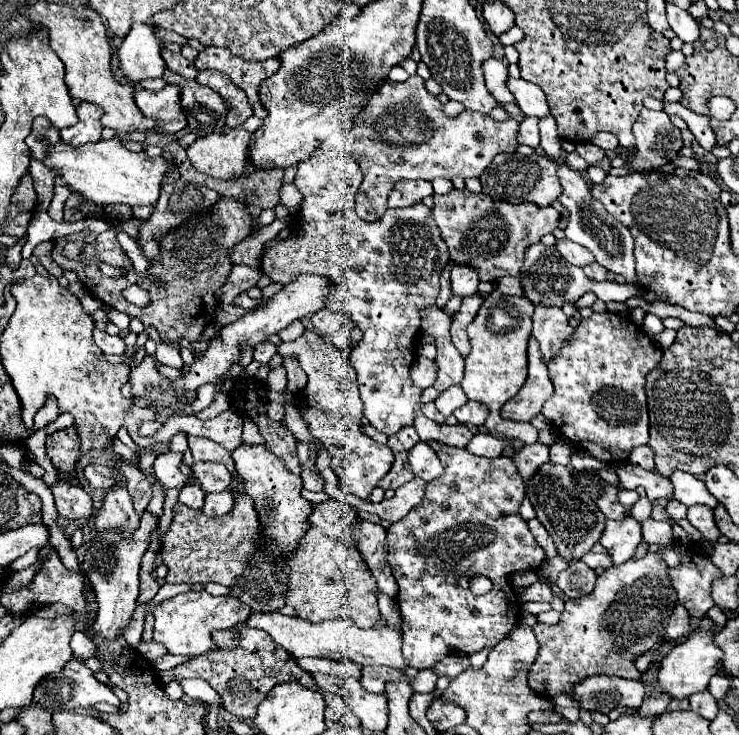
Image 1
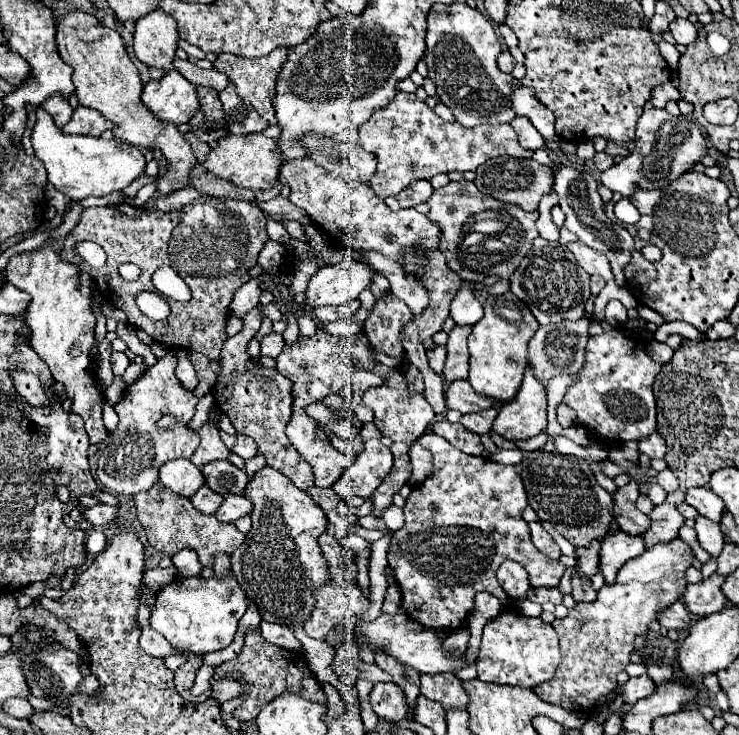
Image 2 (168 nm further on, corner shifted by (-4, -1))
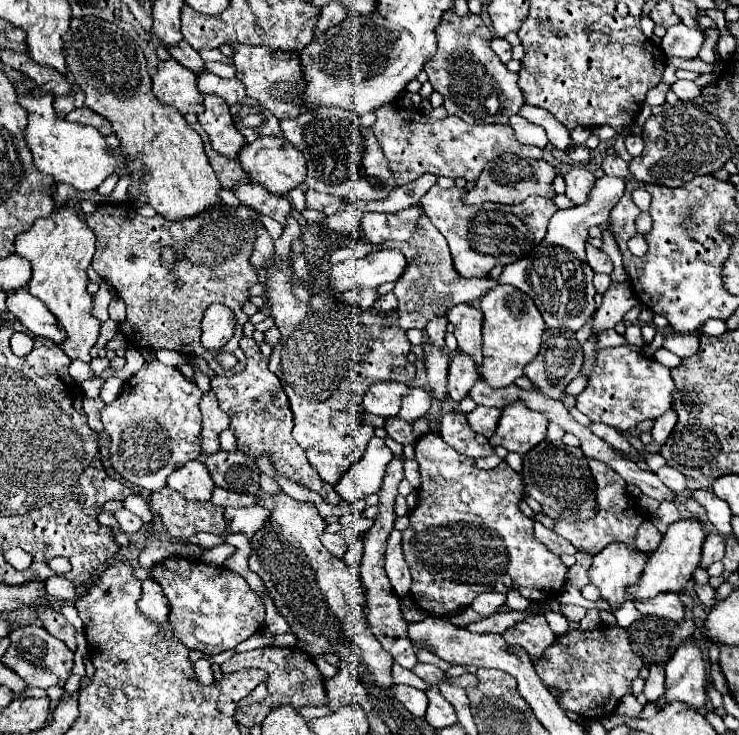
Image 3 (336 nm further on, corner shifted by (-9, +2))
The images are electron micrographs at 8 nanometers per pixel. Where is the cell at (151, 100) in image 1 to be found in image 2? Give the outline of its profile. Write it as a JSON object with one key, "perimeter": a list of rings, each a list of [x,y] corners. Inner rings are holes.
{"perimeter":[[[169,71],[159,81],[147,83],[143,87],[141,99],[157,119],[175,125],[189,123],[199,107],[195,85],[177,71]]]}

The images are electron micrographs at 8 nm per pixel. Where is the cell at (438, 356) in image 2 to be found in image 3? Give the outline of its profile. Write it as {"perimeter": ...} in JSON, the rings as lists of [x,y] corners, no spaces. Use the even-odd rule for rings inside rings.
{"perimeter":[[[436,316],[434,320],[430,320],[430,324],[426,324],[428,340],[430,340],[434,346],[444,346],[446,324],[448,324],[448,318],[446,318],[446,316]]]}

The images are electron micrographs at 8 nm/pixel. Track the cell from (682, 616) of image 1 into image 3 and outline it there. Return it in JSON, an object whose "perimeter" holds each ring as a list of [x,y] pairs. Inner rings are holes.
{"perimeter":[[[662,592],[650,600],[634,600],[634,604],[646,616],[662,616],[674,622],[680,622],[684,616],[684,606],[678,594],[672,594],[672,592]]]}

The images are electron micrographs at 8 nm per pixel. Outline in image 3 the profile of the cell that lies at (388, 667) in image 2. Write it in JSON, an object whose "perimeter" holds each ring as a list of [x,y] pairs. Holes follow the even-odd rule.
{"perimeter":[[[394,458],[388,468],[386,468],[386,476],[384,476],[384,486],[380,490],[380,504],[378,504],[378,516],[376,516],[376,522],[374,526],[366,532],[366,540],[364,540],[364,560],[362,560],[362,584],[366,588],[366,604],[368,604],[368,624],[374,632],[374,636],[378,638],[378,642],[382,644],[382,648],[386,652],[392,654],[394,662],[412,670],[414,664],[418,662],[416,660],[416,650],[412,646],[412,642],[408,640],[408,634],[406,634],[406,622],[402,620],[402,614],[400,614],[400,604],[398,604],[398,596],[394,596],[394,590],[390,588],[390,582],[386,580],[386,572],[382,568],[384,560],[384,550],[386,550],[386,538],[388,534],[394,530],[394,520],[396,520],[396,514],[394,514],[394,502],[396,502],[396,484],[400,484],[404,480],[404,466],[398,458]]]}

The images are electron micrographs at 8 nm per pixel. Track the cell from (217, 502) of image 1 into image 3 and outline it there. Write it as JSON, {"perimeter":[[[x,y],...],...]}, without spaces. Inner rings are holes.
{"perimeter":[[[254,504],[248,508],[226,508],[224,518],[228,522],[230,534],[242,532],[248,538],[252,538],[258,530],[266,526],[266,522],[270,520],[270,512],[264,506]]]}

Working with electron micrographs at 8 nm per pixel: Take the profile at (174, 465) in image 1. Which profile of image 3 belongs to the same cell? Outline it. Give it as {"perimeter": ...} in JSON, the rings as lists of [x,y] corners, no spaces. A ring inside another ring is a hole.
{"perimeter":[[[194,460],[178,468],[178,472],[170,474],[168,486],[180,492],[186,500],[200,500],[200,502],[208,502],[214,490],[214,482],[208,474],[208,468],[200,460]]]}

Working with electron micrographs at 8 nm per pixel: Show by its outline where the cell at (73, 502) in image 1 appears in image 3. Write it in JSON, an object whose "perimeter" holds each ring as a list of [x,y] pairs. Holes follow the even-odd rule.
{"perimeter":[[[126,508],[116,510],[116,518],[120,522],[120,530],[124,530],[126,534],[134,534],[134,532],[138,532],[144,526],[142,520],[138,516],[134,516],[132,512],[128,512]]]}

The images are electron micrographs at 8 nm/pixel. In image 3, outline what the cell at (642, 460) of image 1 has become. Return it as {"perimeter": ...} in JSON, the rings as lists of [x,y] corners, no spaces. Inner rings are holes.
{"perimeter":[[[674,410],[664,412],[664,416],[660,416],[660,418],[656,420],[654,428],[652,428],[652,438],[654,438],[654,442],[664,444],[664,442],[666,442],[666,438],[670,436],[670,432],[674,430],[676,422],[678,422],[678,414],[676,414]]]}

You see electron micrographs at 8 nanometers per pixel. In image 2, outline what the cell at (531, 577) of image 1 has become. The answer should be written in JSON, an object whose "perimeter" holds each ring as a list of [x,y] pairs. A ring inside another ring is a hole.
{"perimeter":[[[505,561],[497,571],[497,579],[513,601],[523,601],[525,593],[531,587],[529,573],[515,561]]]}

